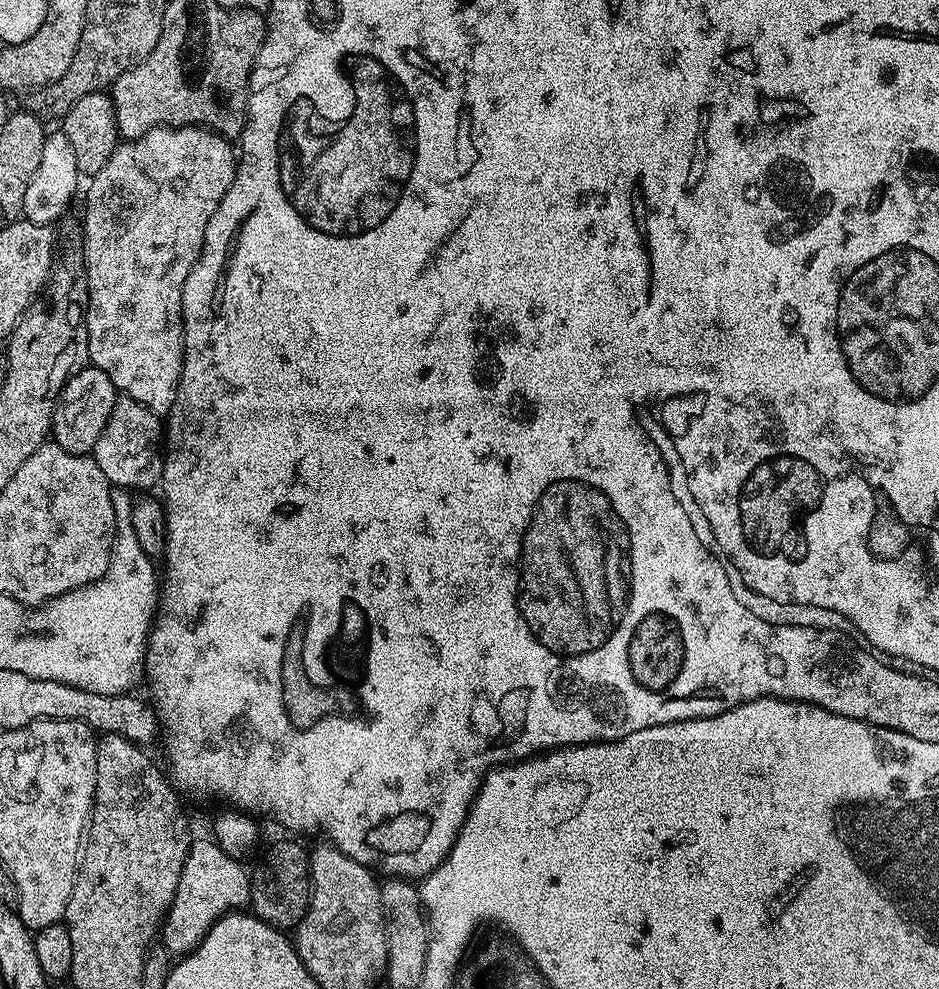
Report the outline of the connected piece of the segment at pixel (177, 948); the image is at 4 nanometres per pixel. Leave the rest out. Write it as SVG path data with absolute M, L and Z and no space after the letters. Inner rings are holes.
M212 838L193 839L186 862L182 866L182 874L178 878L178 890L172 905L168 907L168 915L164 917L162 925L162 943L165 950L176 958L183 958L194 951L206 933L229 912L244 910L249 907L251 898L251 879L249 869L244 869L241 861L231 856L219 847Z

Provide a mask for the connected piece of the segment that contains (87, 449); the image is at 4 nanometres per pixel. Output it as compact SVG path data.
M85 366L73 372L52 409L51 439L62 450L75 456L91 453L102 430L106 430L106 422L114 410L117 399L116 387L100 368Z

